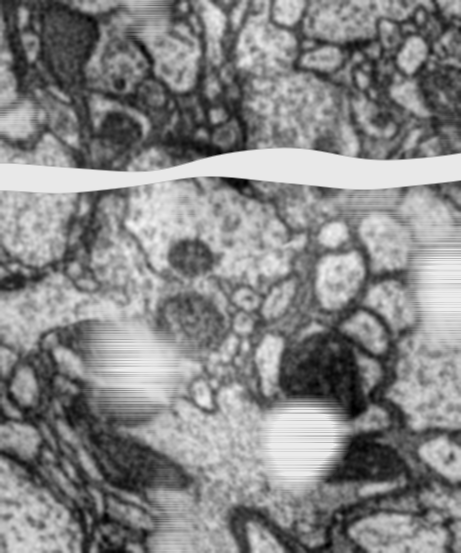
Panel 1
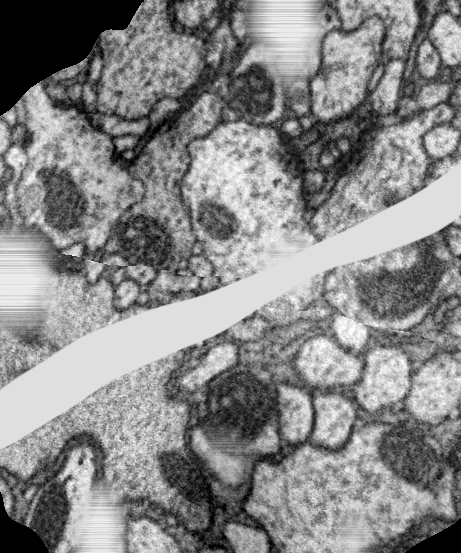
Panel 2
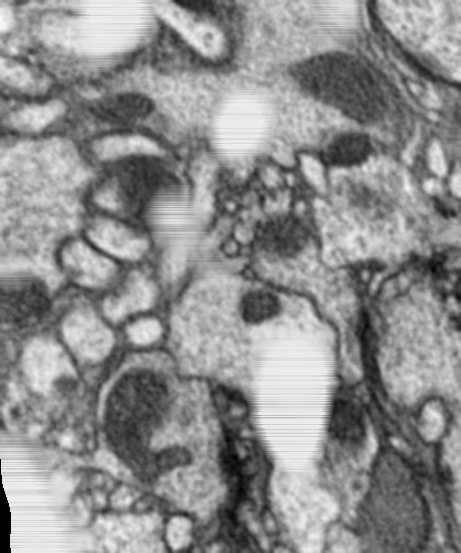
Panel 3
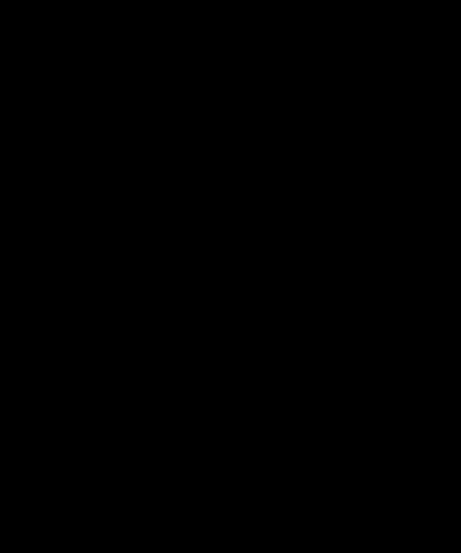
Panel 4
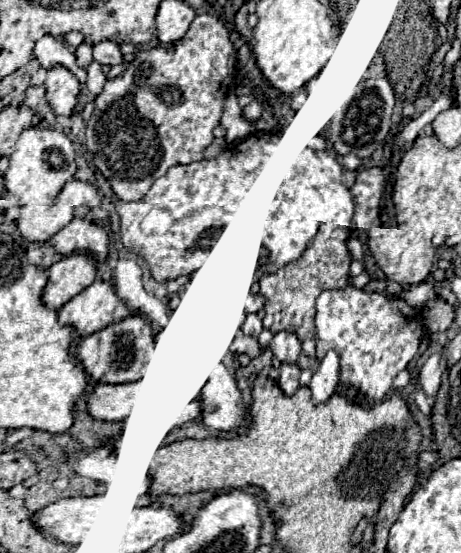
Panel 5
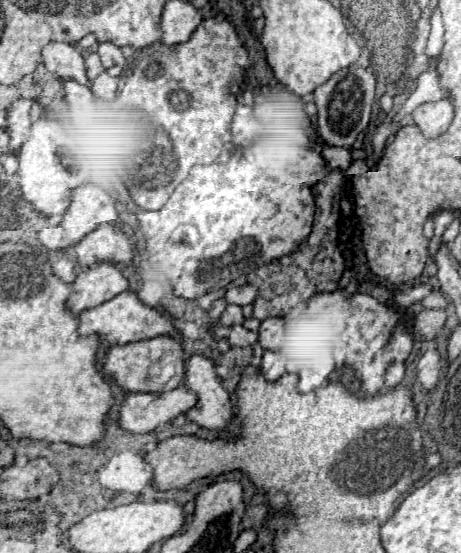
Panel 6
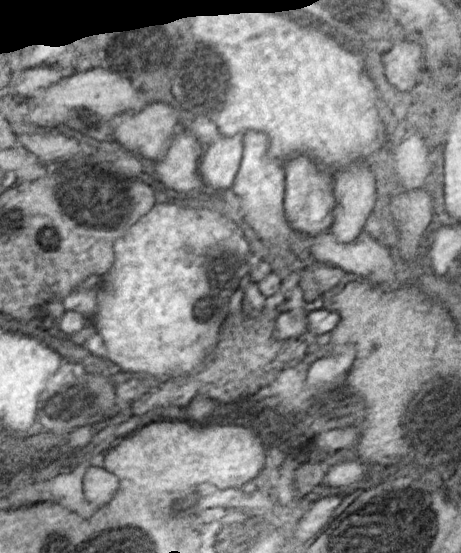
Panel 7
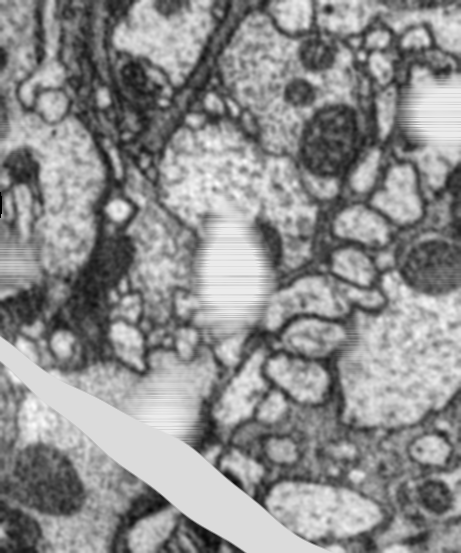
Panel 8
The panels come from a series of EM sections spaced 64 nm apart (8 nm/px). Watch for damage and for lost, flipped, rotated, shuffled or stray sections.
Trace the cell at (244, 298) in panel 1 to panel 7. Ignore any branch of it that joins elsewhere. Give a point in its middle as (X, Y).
(253, 303)

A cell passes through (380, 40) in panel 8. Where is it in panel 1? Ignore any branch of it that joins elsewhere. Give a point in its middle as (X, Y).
(328, 59)

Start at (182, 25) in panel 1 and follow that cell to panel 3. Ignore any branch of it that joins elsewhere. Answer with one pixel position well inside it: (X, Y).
(305, 504)

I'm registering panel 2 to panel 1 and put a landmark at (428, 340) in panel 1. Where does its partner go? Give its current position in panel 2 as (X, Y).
(328, 474)

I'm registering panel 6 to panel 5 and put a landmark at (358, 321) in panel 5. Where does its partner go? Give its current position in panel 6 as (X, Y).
(351, 317)

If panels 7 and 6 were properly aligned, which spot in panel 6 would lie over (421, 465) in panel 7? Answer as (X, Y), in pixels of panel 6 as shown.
(429, 442)

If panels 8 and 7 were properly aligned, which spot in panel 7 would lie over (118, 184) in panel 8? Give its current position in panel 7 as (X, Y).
(175, 410)

